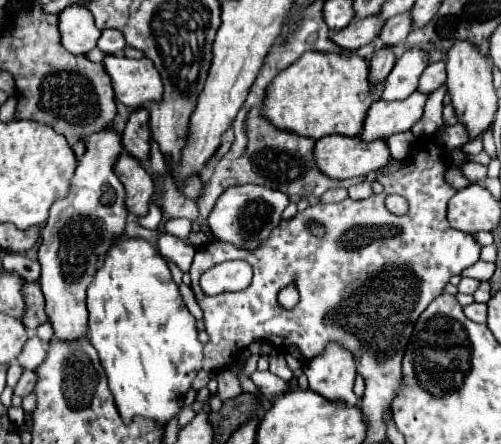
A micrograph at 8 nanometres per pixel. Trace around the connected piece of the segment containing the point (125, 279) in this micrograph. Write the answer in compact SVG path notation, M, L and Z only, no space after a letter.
M118 237L88 287L88 313L90 341L100 353L110 391L114 393L124 421L130 423L132 417L140 415L158 423L168 423L180 411L184 395L188 393L196 373L202 369L202 343L198 341L196 319L184 305L178 285L172 281L168 263L146 239Z

